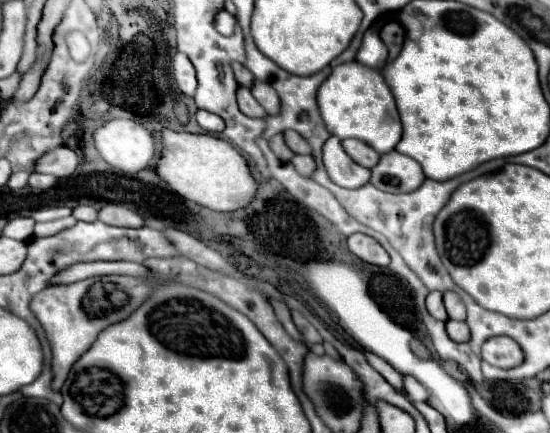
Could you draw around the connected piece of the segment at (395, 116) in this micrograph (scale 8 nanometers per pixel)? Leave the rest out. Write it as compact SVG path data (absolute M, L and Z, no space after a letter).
M357 61L337 65L319 87L317 103L331 135L337 135L341 139L361 139L377 153L389 153L401 141L399 113L393 93L381 75L381 69L373 69Z

